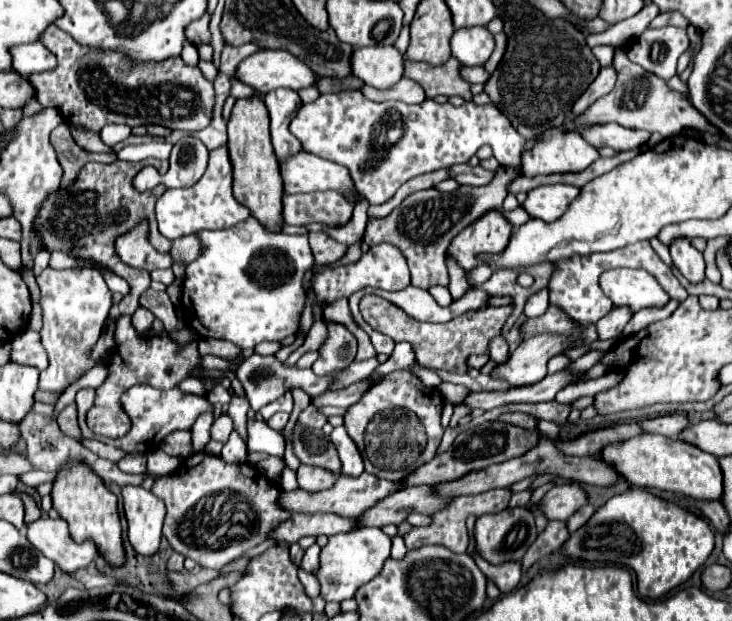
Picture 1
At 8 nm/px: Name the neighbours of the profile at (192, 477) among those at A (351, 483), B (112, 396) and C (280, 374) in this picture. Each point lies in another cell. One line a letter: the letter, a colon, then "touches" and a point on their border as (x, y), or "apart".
A: touches (279, 504)
B: apart
C: apart

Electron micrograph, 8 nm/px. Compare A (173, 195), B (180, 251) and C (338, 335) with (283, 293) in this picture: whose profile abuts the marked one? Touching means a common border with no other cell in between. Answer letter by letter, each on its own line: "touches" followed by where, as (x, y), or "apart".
A: touches (222, 229)
B: touches (201, 248)
C: apart

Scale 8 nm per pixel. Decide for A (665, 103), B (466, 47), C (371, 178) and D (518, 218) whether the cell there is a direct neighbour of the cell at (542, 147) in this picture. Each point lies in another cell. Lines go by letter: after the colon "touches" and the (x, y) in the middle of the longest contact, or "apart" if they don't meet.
A: touches (568, 129)
B: apart
C: touches (520, 159)
D: apart

